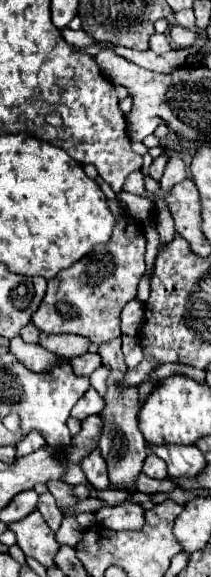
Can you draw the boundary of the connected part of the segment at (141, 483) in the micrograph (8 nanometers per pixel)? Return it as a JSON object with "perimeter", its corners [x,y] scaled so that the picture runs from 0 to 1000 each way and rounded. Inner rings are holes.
{"perimeter":[[[682,820],[664,823],[664,830],[654,830],[654,851],[673,854],[796,854],[796,851],[815,851],[825,847],[825,841],[815,841],[815,830],[711,830],[711,827],[692,827]]]}

